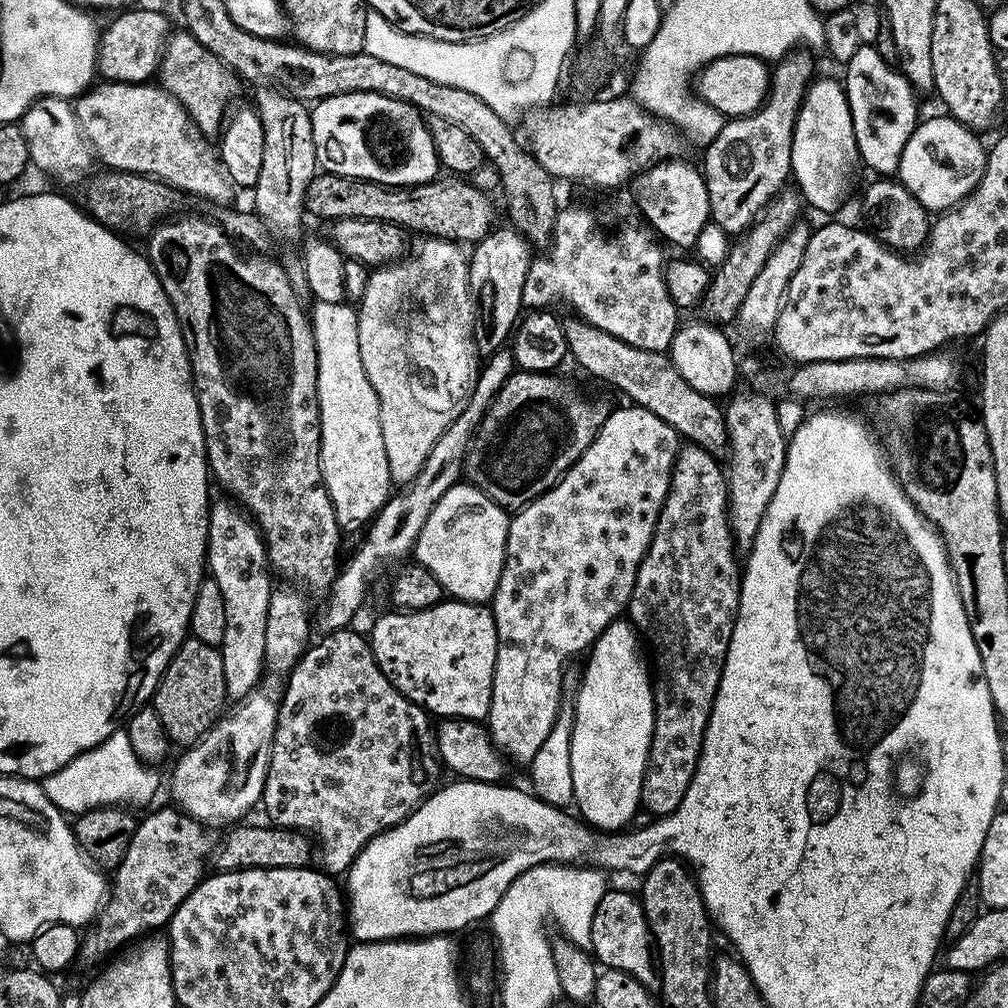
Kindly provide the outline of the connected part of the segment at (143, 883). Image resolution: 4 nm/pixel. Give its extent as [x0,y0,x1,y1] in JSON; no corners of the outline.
[81,807,214,964]

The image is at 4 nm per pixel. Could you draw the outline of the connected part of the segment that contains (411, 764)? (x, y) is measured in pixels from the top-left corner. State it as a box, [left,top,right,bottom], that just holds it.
[262,630,442,874]

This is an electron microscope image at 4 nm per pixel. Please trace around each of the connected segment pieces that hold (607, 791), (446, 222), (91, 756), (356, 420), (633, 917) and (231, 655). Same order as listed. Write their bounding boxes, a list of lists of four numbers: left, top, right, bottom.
[[570,619,656,830],[304,171,493,246],[43,731,160,814],[310,300,394,526],[590,891,658,986],[206,499,274,698]]

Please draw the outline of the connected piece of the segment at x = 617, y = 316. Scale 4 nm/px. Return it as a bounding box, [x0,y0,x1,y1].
[522,208,678,353]

